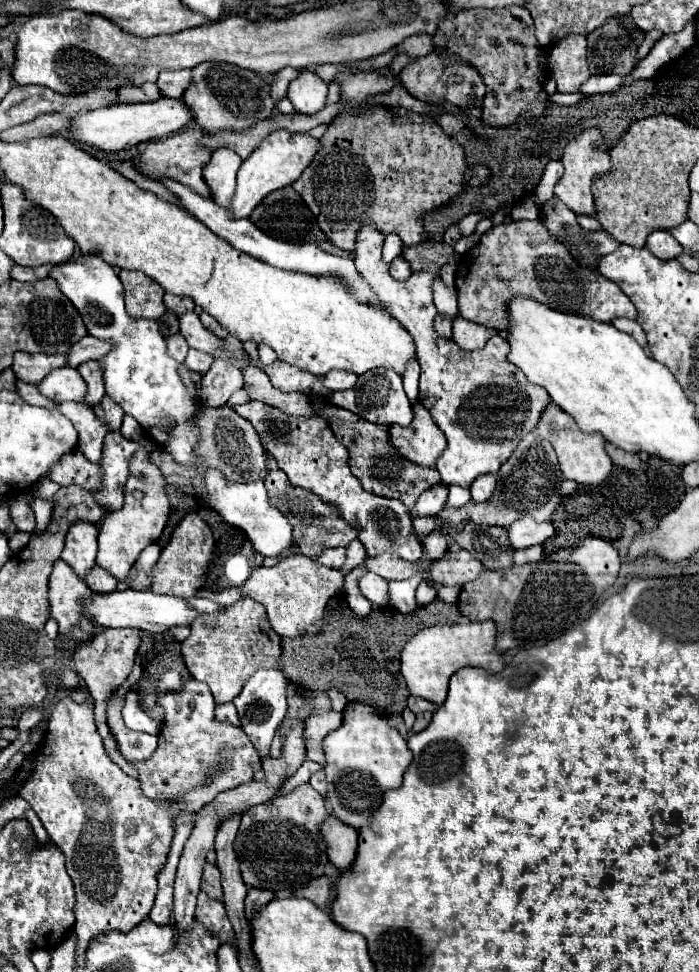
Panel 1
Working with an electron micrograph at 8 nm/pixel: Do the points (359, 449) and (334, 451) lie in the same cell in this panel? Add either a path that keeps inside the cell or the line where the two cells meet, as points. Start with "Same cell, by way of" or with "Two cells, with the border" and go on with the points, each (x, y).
Two cells, with the border (325, 405), (325, 408), (319, 411), (319, 415), (328, 421), (336, 440), (348, 449), (349, 467), (352, 474), (358, 478), (364, 490), (385, 498)

